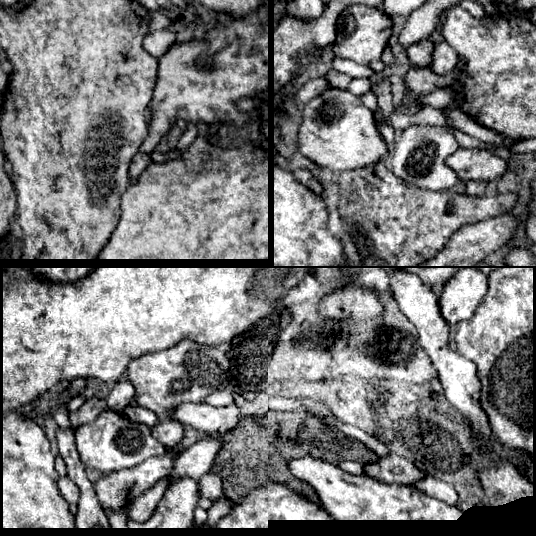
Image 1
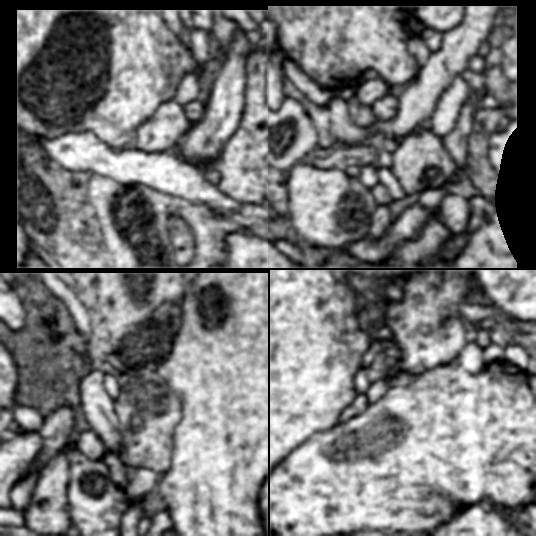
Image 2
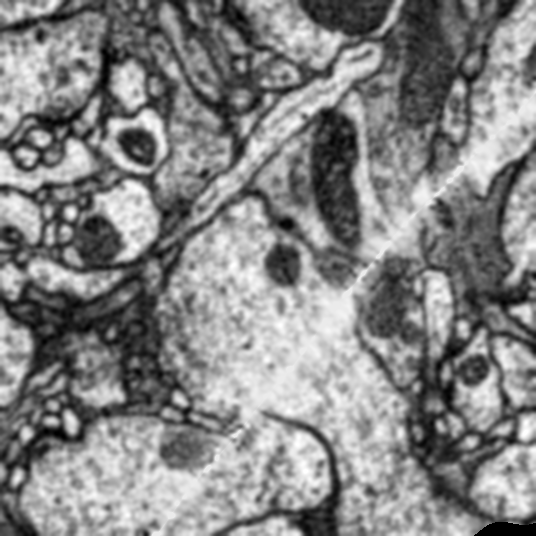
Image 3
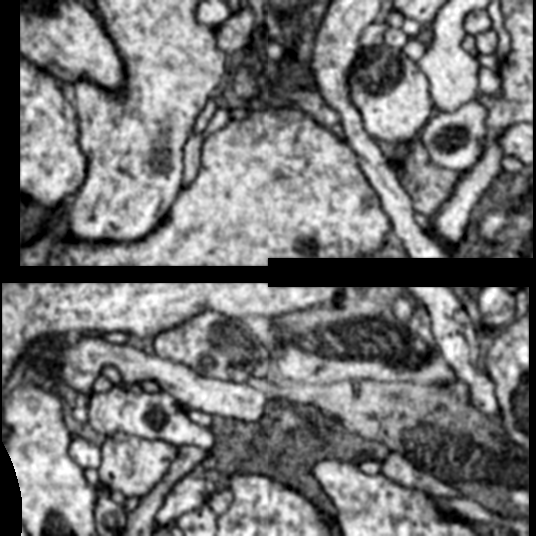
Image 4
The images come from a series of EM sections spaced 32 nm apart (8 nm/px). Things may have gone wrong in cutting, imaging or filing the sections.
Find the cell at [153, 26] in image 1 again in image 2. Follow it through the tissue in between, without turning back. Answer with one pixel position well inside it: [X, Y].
[491, 353]

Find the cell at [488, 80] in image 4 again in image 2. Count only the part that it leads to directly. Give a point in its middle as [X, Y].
[310, 88]

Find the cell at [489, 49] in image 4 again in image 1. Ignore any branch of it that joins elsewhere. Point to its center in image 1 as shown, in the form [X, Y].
[445, 59]

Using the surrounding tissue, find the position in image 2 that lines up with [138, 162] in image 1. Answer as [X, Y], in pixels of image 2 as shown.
[361, 403]

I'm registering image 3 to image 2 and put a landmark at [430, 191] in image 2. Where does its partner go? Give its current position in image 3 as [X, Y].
[21, 252]

